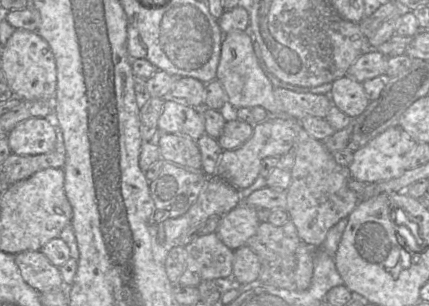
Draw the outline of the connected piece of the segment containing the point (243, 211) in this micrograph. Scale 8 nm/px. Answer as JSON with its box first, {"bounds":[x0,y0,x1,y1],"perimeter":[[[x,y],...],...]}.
{"bounds":[216,203,260,250],"perimeter":[[[240,203],[233,210],[221,216],[216,233],[230,249],[236,250],[246,245],[260,224],[257,209]]]}

